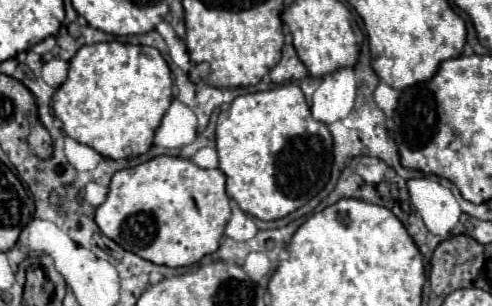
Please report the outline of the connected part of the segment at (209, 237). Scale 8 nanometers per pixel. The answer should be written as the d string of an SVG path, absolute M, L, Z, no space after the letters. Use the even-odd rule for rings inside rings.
M156 156L144 164L138 164L136 168L118 170L112 176L106 202L96 208L94 218L98 228L124 250L160 266L190 266L202 256L216 252L220 244L224 226L230 218L230 198L224 190L224 182L226 176L218 168L204 170L186 158Z

